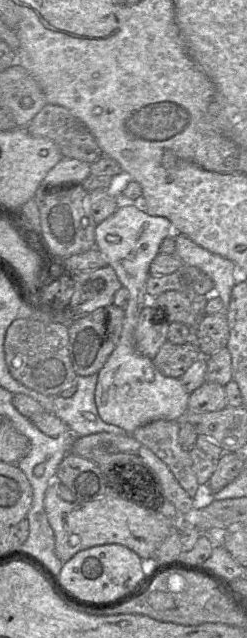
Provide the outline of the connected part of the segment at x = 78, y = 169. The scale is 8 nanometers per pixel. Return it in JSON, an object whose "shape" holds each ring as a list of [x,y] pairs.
{"shape":[[[63,157],[45,176],[43,184],[51,187],[80,186],[90,176],[90,165],[77,159]]]}

